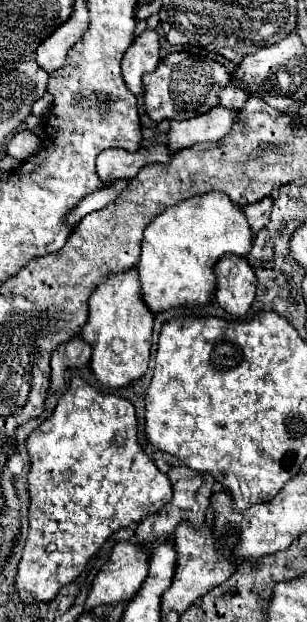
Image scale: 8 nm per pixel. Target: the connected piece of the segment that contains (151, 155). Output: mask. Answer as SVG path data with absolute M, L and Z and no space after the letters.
M150 146L136 152L126 152L122 148L108 148L96 158L96 172L104 186L116 180L132 180L140 168L148 164L166 164L170 154L166 146Z

